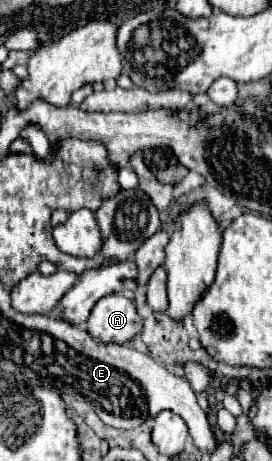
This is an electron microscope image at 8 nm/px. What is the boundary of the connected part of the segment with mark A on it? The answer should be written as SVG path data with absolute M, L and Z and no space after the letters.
M106 295L94 305L88 319L88 333L102 343L126 343L144 327L134 301L126 295Z

